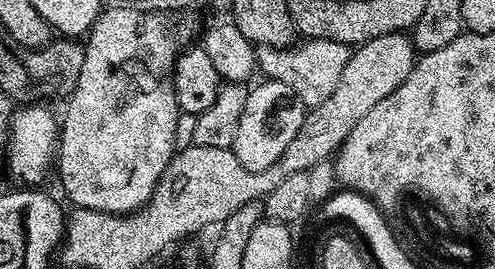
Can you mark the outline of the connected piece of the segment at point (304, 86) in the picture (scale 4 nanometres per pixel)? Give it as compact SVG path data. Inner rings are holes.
M314 37L301 40L287 49L275 49L273 45L260 45L256 49L256 64L259 72L269 81L286 83L290 91L305 107L320 105L338 87L338 79L342 79L342 67L346 67L350 54L349 46L342 42Z

